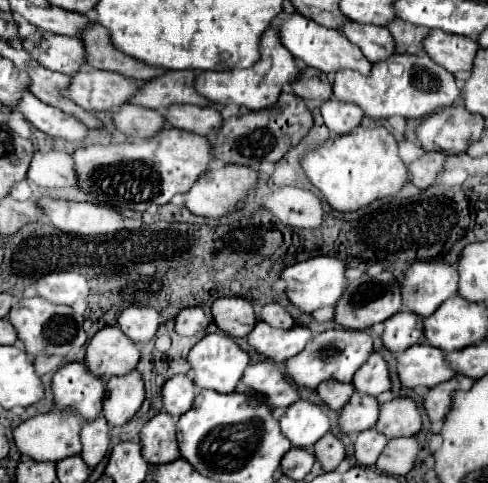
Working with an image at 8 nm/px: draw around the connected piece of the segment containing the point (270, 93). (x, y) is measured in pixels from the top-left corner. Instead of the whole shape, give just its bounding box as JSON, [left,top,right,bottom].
[195,27,297,111]

